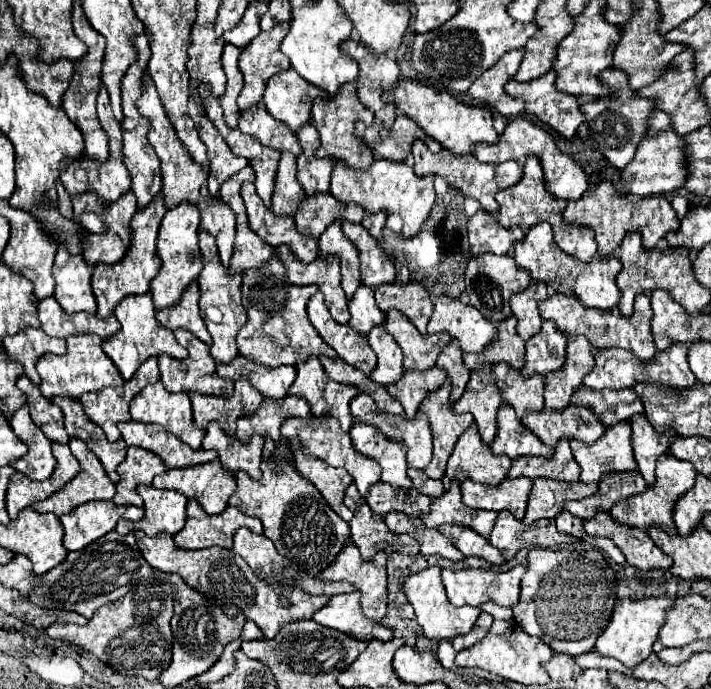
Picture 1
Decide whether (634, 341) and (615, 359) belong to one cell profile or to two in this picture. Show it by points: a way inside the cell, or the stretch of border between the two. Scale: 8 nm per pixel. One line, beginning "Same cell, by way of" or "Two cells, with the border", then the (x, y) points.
Two cells, with the border (595, 351), (621, 348), (631, 351), (643, 363), (653, 361), (658, 352)

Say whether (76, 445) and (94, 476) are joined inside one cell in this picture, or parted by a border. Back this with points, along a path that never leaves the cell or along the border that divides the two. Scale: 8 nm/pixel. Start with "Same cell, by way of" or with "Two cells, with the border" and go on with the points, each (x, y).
Same cell, by way of (84, 461)

